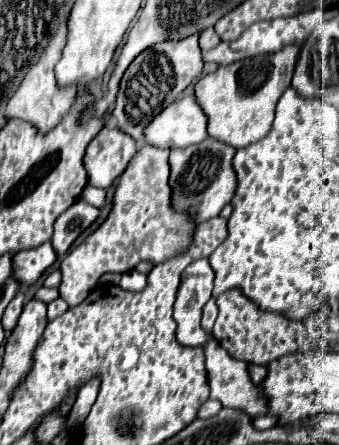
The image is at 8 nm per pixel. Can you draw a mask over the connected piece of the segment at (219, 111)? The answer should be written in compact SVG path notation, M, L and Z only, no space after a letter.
M286 46L280 52L246 58L228 66L218 66L216 72L202 76L196 82L196 102L208 116L208 136L236 150L262 140L272 126L274 108L282 92L290 86L298 46Z

